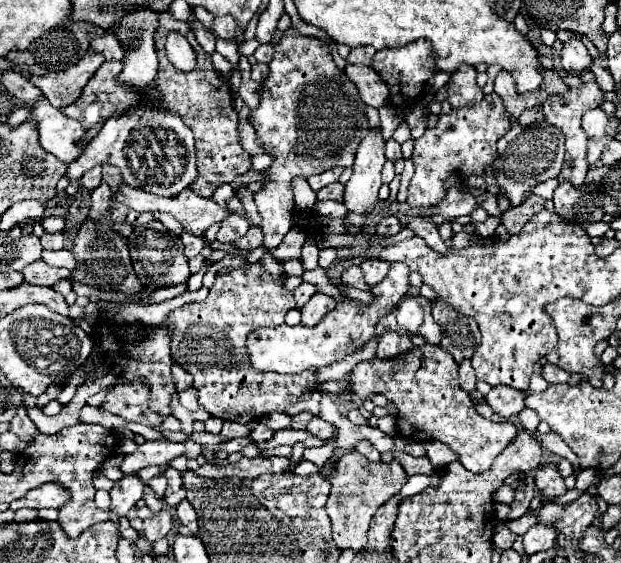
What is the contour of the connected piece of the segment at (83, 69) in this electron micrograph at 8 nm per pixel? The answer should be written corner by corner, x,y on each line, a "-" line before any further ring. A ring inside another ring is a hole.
87,51
85,57
75,65
75,69
61,71
59,75
43,75
33,77
31,81
43,91
43,95
49,99
49,103
57,109
63,109
77,101
87,81
93,77
93,73
103,65
105,57
101,57
95,51

